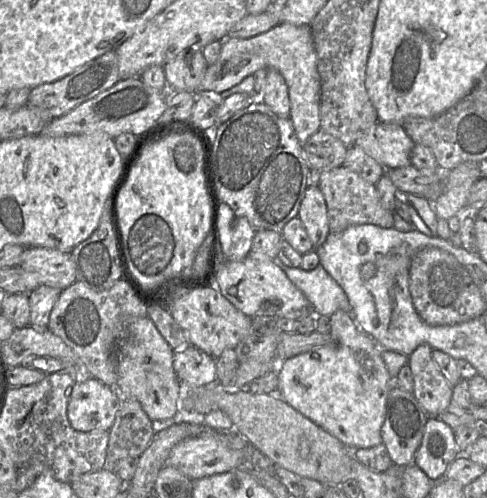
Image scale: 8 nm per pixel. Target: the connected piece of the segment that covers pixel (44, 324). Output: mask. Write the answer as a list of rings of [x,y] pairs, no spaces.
[[[41,285],[28,294],[30,306],[29,324],[37,330],[48,329],[48,322],[63,289]]]

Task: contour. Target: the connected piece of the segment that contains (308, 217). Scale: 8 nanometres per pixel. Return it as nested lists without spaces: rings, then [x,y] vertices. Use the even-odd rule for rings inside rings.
[[[308,186],[306,188],[298,216],[305,226],[314,249],[322,245],[330,231],[327,205],[319,186]]]

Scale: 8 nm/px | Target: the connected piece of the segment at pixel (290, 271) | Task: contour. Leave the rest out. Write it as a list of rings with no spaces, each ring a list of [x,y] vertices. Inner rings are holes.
[[[274,260],[292,283],[310,302],[314,314],[330,317],[337,310],[351,313],[351,305],[341,286],[326,272],[321,264],[314,270],[293,268]]]

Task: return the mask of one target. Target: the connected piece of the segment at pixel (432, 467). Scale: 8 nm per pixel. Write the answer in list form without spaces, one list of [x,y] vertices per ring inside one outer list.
[[[428,417],[414,463],[433,482],[445,477],[449,465],[461,455],[454,430],[436,417]]]

